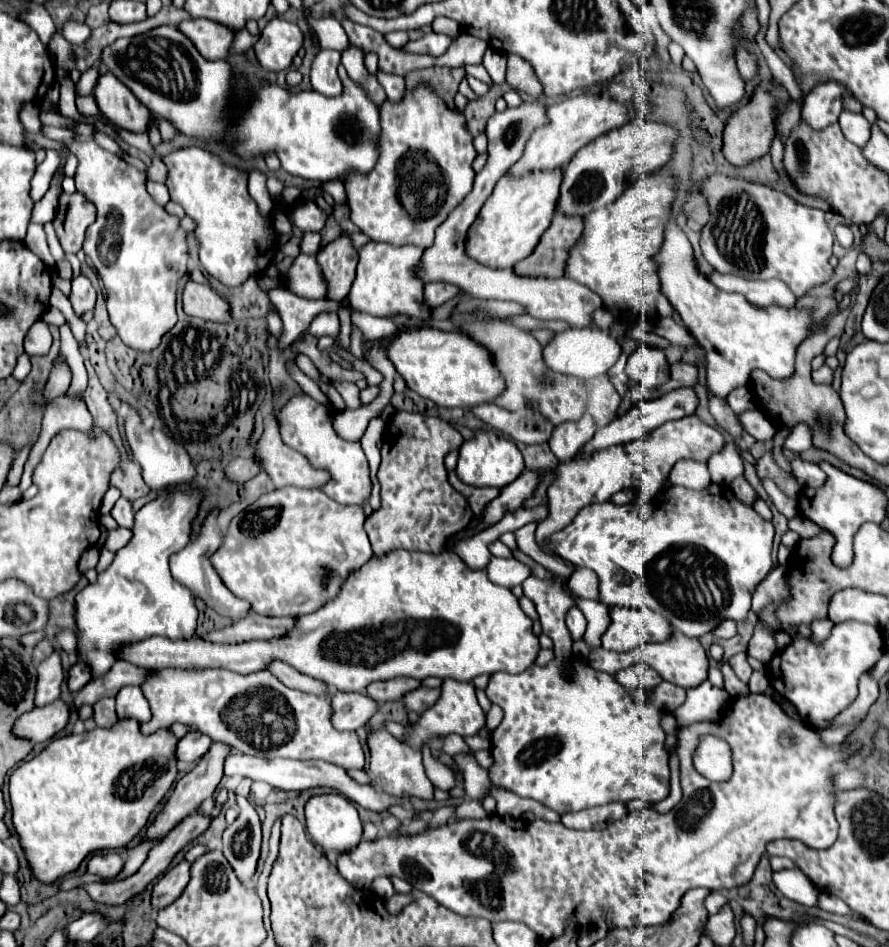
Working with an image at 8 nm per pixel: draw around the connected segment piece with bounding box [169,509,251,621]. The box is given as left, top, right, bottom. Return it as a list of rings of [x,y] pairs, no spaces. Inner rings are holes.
[[[219,509],[209,511],[209,515],[203,519],[201,523],[201,531],[197,535],[195,541],[189,541],[181,551],[177,551],[175,555],[169,557],[169,567],[171,567],[171,575],[177,577],[179,583],[183,583],[187,589],[191,589],[193,595],[201,597],[205,601],[207,607],[211,607],[213,611],[217,611],[221,617],[229,617],[231,621],[239,621],[243,619],[245,613],[251,611],[251,605],[239,597],[235,597],[219,579],[219,575],[215,573],[215,569],[209,563],[209,555],[221,545],[221,529],[217,523],[219,517]]]

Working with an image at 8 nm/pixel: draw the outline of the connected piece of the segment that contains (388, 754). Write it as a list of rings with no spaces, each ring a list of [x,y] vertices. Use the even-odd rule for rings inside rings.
[[[371,729],[367,733],[367,745],[371,751],[371,767],[369,773],[375,779],[375,785],[383,789],[385,793],[391,793],[395,797],[421,797],[421,799],[433,799],[433,785],[429,777],[425,775],[425,767],[421,763],[421,753],[403,741],[395,739],[385,729]]]

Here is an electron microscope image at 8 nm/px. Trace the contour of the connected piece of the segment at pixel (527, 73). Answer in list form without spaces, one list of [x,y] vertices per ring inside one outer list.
[[[509,55],[507,61],[507,83],[519,91],[519,93],[527,93],[533,99],[541,97],[541,85],[531,69],[531,65],[521,59],[519,55]]]

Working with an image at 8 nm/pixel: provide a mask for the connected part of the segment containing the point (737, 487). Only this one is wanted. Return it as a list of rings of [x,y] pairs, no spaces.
[[[744,476],[736,478],[731,484],[730,489],[734,495],[743,503],[752,506],[757,498],[755,490],[747,482]]]

